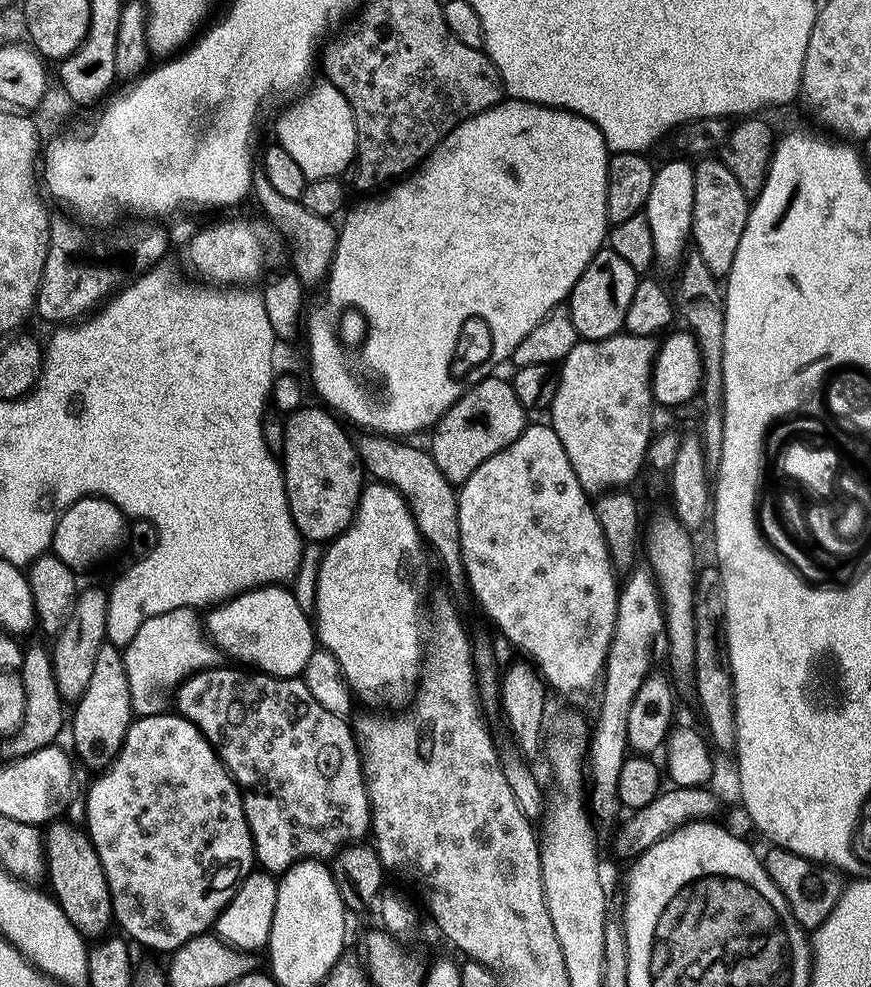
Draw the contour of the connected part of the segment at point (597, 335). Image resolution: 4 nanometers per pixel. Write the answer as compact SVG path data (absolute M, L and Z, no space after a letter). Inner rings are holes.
M610 247L599 248L590 258L590 266L582 270L582 278L572 288L572 295L566 301L570 318L574 318L574 330L578 330L580 340L600 340L622 332L630 302L638 283L634 266L625 262Z

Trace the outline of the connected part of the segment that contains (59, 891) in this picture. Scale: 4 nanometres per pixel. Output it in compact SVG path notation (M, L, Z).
M60 818L57 819L55 822L49 823L47 827L43 829L43 843L44 843L44 856L45 856L45 866L46 866L46 883L48 882L51 895L55 897L57 903L60 904L62 910L65 911L66 916L74 924L74 926L80 931L81 935L85 938L100 938L105 935L108 931L108 927L113 927L114 924L114 917L112 914L112 899L110 898L110 886L106 882L106 874L102 870L102 862L98 858L98 854L94 850L94 846L92 845L92 839L88 837L87 831L83 827L77 826L67 819Z

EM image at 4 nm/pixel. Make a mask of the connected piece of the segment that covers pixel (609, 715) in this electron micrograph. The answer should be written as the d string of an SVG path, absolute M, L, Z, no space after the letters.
M640 566L624 581L616 597L614 634L602 673L604 697L600 700L596 725L593 723L590 728L586 753L586 776L590 781L590 812L597 821L612 820L616 816L618 774L630 752L626 730L630 704L643 680L653 671L652 659L656 656L656 648L663 649L666 644L664 606L660 602L660 589L656 587L655 576L647 567Z

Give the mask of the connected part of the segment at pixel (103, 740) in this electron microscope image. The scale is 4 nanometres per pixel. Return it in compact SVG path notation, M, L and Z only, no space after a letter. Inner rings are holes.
M105 642L95 654L90 683L75 705L74 716L70 718L72 744L75 757L93 772L101 771L117 756L122 742L134 719L129 684L122 662L121 651Z

